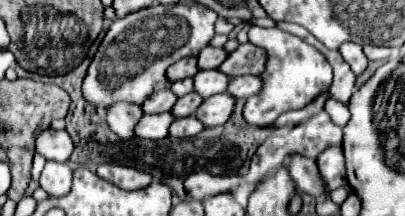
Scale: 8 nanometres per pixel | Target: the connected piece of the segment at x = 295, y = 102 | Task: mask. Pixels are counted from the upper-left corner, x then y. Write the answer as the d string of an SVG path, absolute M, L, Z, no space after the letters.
M252 26L248 36L252 44L264 46L264 50L268 52L268 70L260 74L264 76L264 80L268 80L268 84L264 84L264 92L260 92L260 96L248 98L244 106L246 122L256 126L267 126L280 114L288 110L302 109L306 104L316 100L320 94L326 94L326 90L332 84L332 68L314 46L280 28Z

